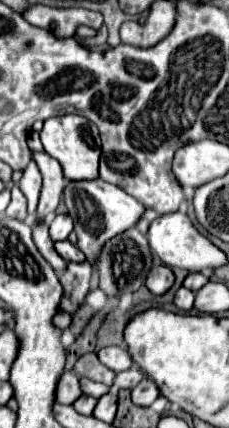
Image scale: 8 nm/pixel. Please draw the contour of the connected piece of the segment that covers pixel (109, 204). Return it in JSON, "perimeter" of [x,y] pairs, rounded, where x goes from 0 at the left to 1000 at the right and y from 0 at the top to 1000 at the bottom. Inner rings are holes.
{"perimeter":[[[441,416],[380,421],[380,425],[293,425],[275,463],[293,477],[301,505],[319,509],[319,523],[328,523],[336,579],[380,598],[380,612],[397,612],[406,631],[424,631],[424,607],[432,607],[432,593],[441,593],[459,565],[502,556],[537,537],[581,533],[642,491],[581,458],[563,458],[555,449],[537,449],[511,435],[450,425]]]}

